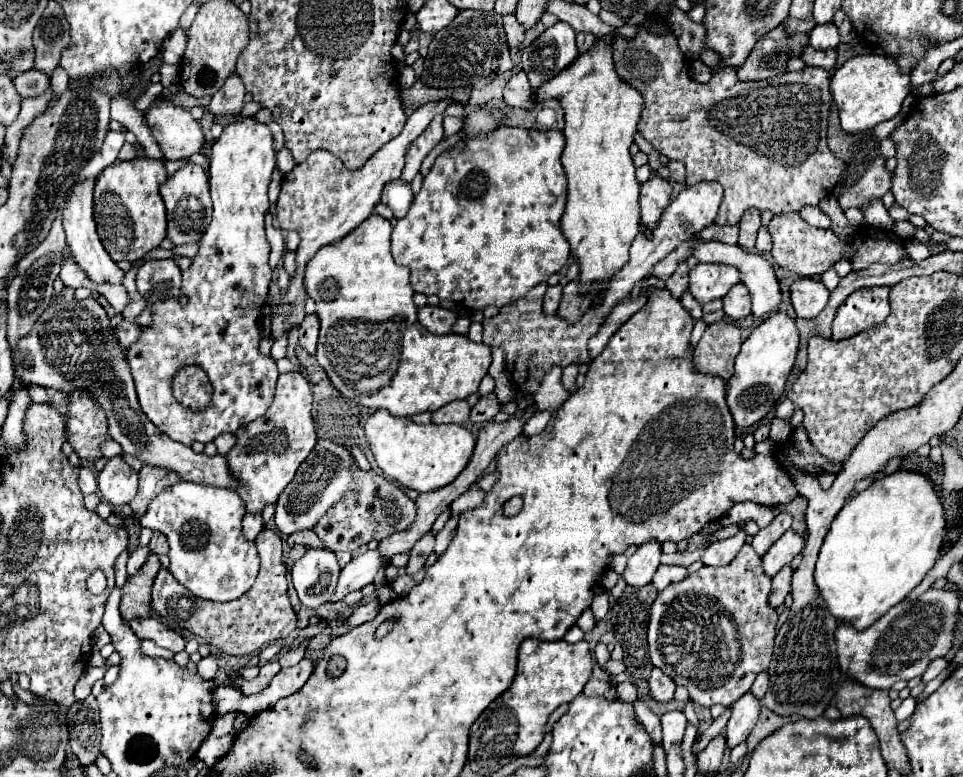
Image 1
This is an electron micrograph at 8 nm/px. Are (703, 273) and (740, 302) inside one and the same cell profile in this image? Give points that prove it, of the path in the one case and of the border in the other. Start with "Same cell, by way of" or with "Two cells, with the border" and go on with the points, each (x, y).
Two cells, with the border (721, 299), (724, 298), (724, 296), (726, 296), (726, 294), (728, 294), (728, 292), (736, 284), (741, 283)

